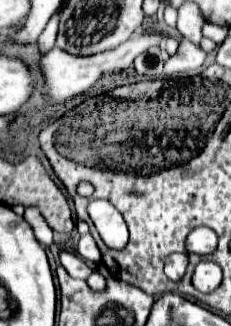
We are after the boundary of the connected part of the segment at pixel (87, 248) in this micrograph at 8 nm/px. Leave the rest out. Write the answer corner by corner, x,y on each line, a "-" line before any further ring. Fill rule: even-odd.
88,233
79,238
77,252
81,254
83,258
95,262
95,264
101,264
101,252
99,252
99,248
97,248
97,244
95,244
95,240
93,240
91,234

